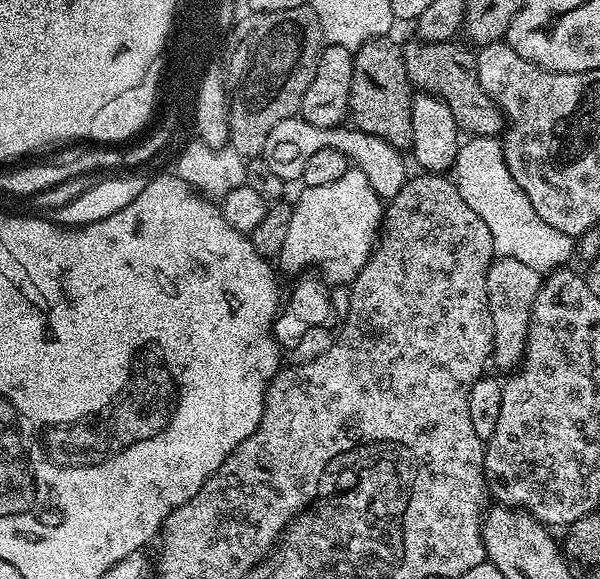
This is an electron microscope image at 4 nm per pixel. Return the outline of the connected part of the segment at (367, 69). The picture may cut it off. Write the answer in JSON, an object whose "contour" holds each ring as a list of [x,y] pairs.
{"contour":[[[380,38],[365,43],[354,51],[353,78],[350,80],[348,113],[354,127],[373,134],[394,148],[410,149],[413,138],[413,89],[405,74],[402,49]]]}

